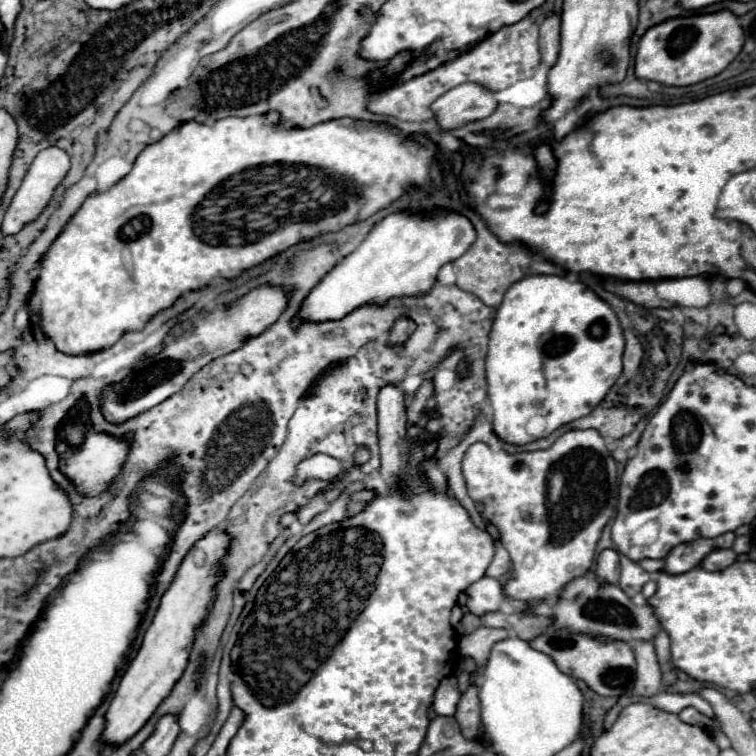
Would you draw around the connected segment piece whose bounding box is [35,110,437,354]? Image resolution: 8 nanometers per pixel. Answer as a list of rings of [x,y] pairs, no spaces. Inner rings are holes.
[[[271,110],[259,116],[229,116],[221,118],[215,124],[201,124],[201,122],[183,122],[173,132],[163,136],[159,142],[147,146],[135,160],[131,172],[119,180],[109,192],[89,196],[83,206],[77,210],[73,220],[67,224],[67,228],[61,232],[61,236],[49,246],[41,260],[39,276],[35,280],[35,294],[39,300],[37,306],[37,330],[45,332],[47,338],[53,340],[53,344],[63,354],[91,354],[105,350],[113,346],[123,334],[127,332],[139,332],[145,328],[145,324],[159,314],[161,310],[167,310],[175,304],[177,298],[181,298],[185,292],[205,288],[215,276],[235,280],[245,270],[263,264],[287,248],[309,242],[313,238],[319,238],[329,232],[337,232],[347,224],[355,224],[361,220],[367,220],[375,212],[389,208],[395,200],[399,200],[405,194],[405,188],[421,190],[427,184],[431,184],[429,168],[435,160],[437,146],[425,146],[421,142],[411,140],[407,134],[403,134],[399,128],[389,124],[377,124],[377,122],[365,122],[365,120],[353,120],[353,118],[337,118],[327,120],[321,124],[315,124],[311,128],[283,128],[281,114]],[[415,144],[417,150],[411,152],[407,146]]]

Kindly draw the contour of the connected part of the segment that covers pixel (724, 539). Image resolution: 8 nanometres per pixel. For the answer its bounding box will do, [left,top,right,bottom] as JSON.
[665,532,735,574]

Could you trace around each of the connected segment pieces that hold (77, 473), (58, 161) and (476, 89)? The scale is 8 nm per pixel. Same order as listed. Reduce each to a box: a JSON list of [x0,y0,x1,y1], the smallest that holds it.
[[55,400,133,498],[1,146,71,234],[431,82,499,130]]

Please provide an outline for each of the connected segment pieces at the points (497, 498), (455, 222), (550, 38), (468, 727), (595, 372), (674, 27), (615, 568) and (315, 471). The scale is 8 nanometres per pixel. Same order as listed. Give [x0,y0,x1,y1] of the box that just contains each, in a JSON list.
[[463,430,617,602],[291,212,475,328],[539,14,561,70],[455,684,479,740],[485,276,623,446],[635,8,743,86],[595,550,619,584],[295,454,341,484]]

